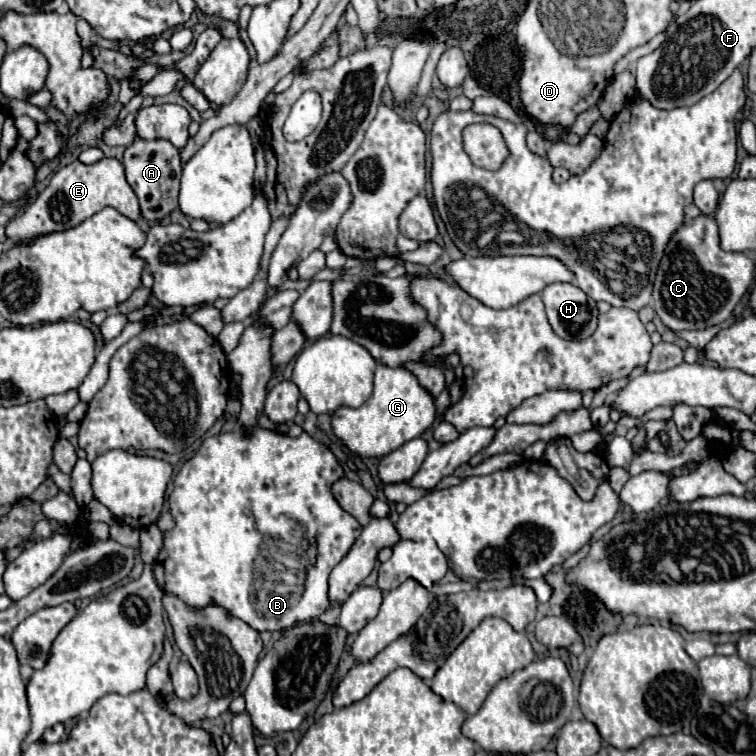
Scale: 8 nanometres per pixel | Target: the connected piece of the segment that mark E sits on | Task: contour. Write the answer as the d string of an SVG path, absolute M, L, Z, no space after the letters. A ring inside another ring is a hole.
M102 158L90 166L76 160L52 176L50 184L38 194L38 198L28 206L28 210L24 210L24 214L8 222L6 236L12 244L18 244L22 240L30 240L32 236L66 230L90 218L104 206L112 206L122 216L142 224L142 212L138 206L138 198L134 190L130 188L130 184L126 182L124 168L116 158Z

